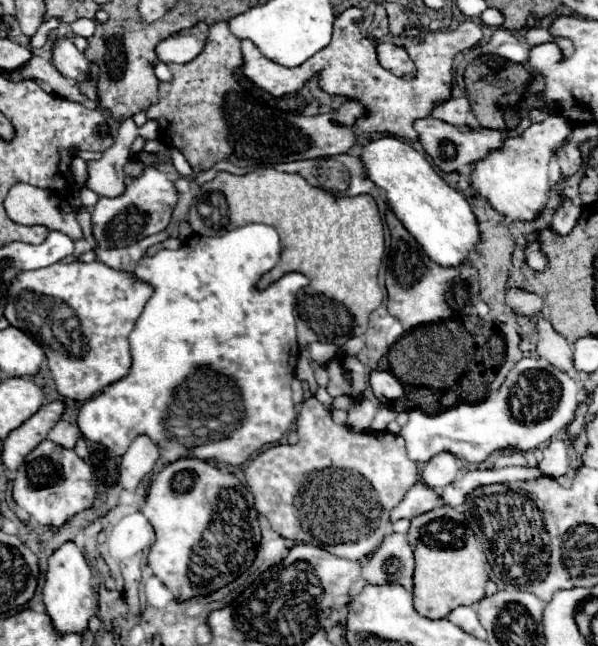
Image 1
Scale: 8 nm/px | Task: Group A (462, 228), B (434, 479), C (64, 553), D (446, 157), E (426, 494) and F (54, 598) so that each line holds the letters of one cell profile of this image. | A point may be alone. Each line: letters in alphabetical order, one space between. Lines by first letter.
A
B
C F
D
E

